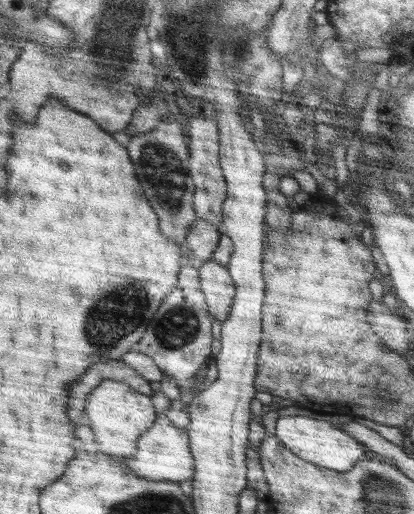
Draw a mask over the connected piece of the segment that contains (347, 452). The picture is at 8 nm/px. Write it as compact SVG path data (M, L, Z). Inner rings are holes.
M306 416L279 417L271 433L296 456L337 472L347 472L360 459L366 458L364 453L367 448L361 442L324 420L314 420Z

